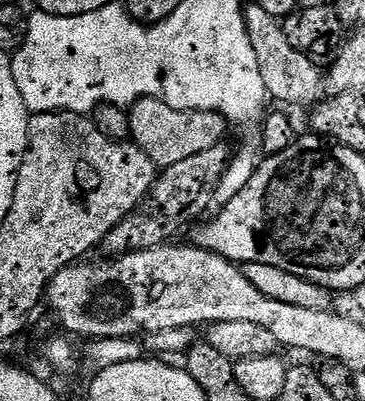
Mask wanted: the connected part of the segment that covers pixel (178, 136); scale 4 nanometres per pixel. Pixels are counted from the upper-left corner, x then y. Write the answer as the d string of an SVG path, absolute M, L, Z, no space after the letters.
M139 99L128 111L128 120L132 130L130 139L150 157L157 168L178 165L186 157L194 157L205 149L214 149L214 145L225 142L226 124L218 113L213 111L187 111L174 109L157 99Z

